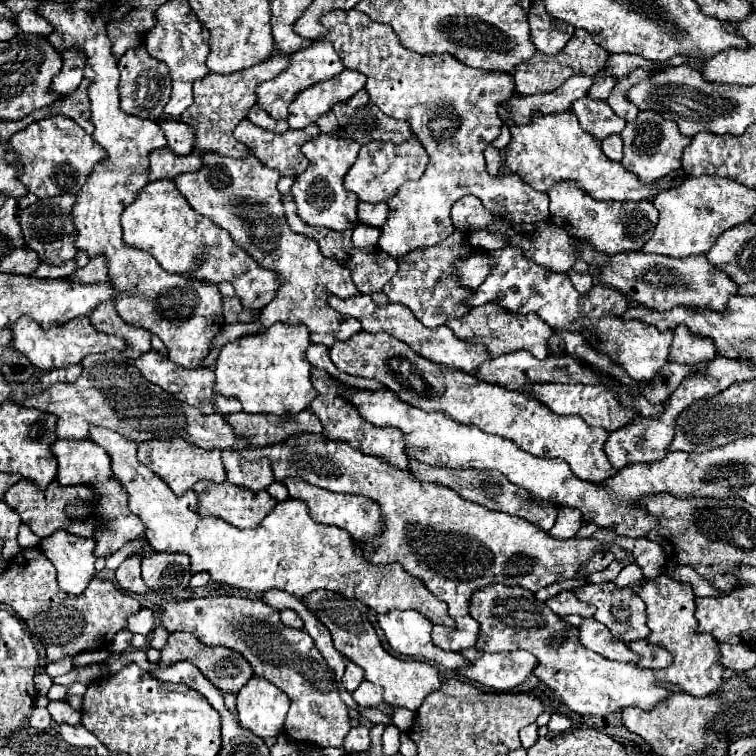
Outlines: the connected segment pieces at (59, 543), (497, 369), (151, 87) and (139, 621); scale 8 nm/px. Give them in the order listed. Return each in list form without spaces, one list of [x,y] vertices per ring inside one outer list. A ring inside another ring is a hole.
[[[56,532],[40,540],[38,546],[58,570],[58,586],[68,594],[80,594],[96,576],[94,538],[82,538],[70,532]]]
[[[514,352],[514,354],[504,354],[492,360],[486,360],[486,364],[482,364],[478,378],[482,378],[484,382],[494,382],[494,384],[502,384],[506,388],[512,390],[522,390],[528,394],[528,384],[530,382],[564,382],[564,384],[574,384],[574,382],[582,382],[582,384],[596,384],[600,382],[600,378],[588,370],[582,368],[582,364],[572,358],[572,356],[548,356],[544,360],[538,360],[534,356],[530,356],[530,352]]]
[[[142,46],[128,50],[120,60],[118,60],[118,68],[120,68],[120,108],[130,114],[130,116],[138,116],[138,118],[150,118],[150,120],[158,120],[164,114],[164,106],[170,100],[170,74],[166,64],[146,56],[146,50]]]
[[[144,608],[140,610],[138,614],[134,614],[130,620],[128,620],[128,630],[134,632],[134,634],[150,634],[154,630],[154,626],[158,624],[158,614],[152,610],[152,608]]]

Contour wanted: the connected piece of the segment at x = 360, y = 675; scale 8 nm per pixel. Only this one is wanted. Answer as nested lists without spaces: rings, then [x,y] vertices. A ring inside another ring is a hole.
[[[348,660],[348,664],[346,664],[346,672],[344,672],[344,676],[342,676],[342,684],[344,684],[344,688],[346,688],[348,692],[354,692],[362,680],[364,680],[364,672],[362,672],[362,668],[360,668],[358,664],[354,664],[354,662]]]

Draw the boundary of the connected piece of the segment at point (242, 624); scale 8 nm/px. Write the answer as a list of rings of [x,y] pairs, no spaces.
[[[128,556],[116,570],[116,582],[122,590],[142,594],[160,606],[160,624],[168,632],[192,632],[208,646],[230,646],[240,652],[254,668],[256,676],[276,684],[290,698],[290,710],[284,722],[284,734],[298,744],[316,744],[320,748],[342,748],[346,732],[350,732],[348,706],[340,698],[334,672],[314,648],[312,638],[304,630],[288,628],[280,622],[278,610],[260,600],[236,596],[206,596],[190,600],[164,600],[150,592],[140,578],[140,556]]]

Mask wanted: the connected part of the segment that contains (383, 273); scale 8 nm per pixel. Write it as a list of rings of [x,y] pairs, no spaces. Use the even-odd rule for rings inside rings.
[[[290,196],[284,200],[284,210],[286,210],[286,220],[288,220],[288,226],[292,232],[300,232],[302,236],[306,238],[312,238],[318,242],[318,246],[322,248],[322,254],[326,258],[332,258],[332,260],[338,260],[342,266],[350,268],[352,272],[352,280],[356,284],[356,288],[362,292],[362,294],[368,294],[376,306],[386,306],[388,304],[388,296],[382,292],[382,286],[394,276],[396,268],[398,268],[398,260],[394,260],[392,256],[386,256],[386,252],[382,252],[382,248],[368,248],[368,250],[358,250],[350,244],[350,236],[352,236],[352,230],[344,230],[344,232],[334,232],[334,230],[328,230],[328,228],[314,228],[314,226],[308,226],[300,220],[300,216],[296,214],[296,208],[294,208],[294,202],[290,200]]]

